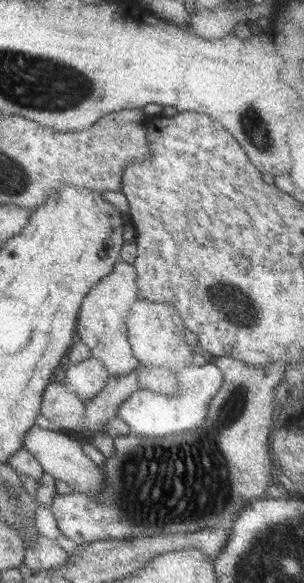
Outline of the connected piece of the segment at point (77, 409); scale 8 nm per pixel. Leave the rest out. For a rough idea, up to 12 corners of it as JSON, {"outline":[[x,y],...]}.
{"outline":[[47,384],[40,414],[76,431],[85,407],[71,390]]}

